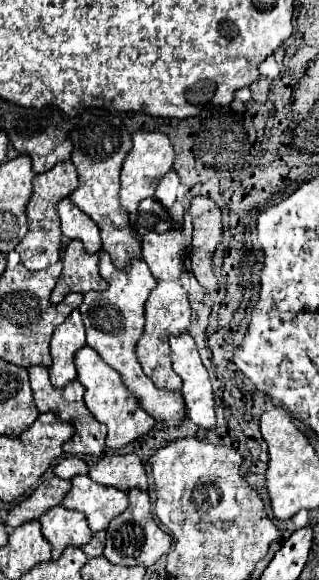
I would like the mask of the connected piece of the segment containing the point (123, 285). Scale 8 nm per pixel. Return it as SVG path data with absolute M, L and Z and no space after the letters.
M100 251L100 273L110 283L110 289L96 293L84 293L84 301L80 305L80 313L86 327L86 341L92 349L96 349L108 365L124 375L126 387L140 397L140 403L150 415L156 419L166 419L170 427L178 425L178 415L184 409L182 397L166 397L162 389L156 389L152 379L144 375L142 365L136 357L136 345L140 335L144 333L144 303L156 287L156 279L152 277L148 265L142 259L134 259L128 269L118 269L112 265L106 251Z

